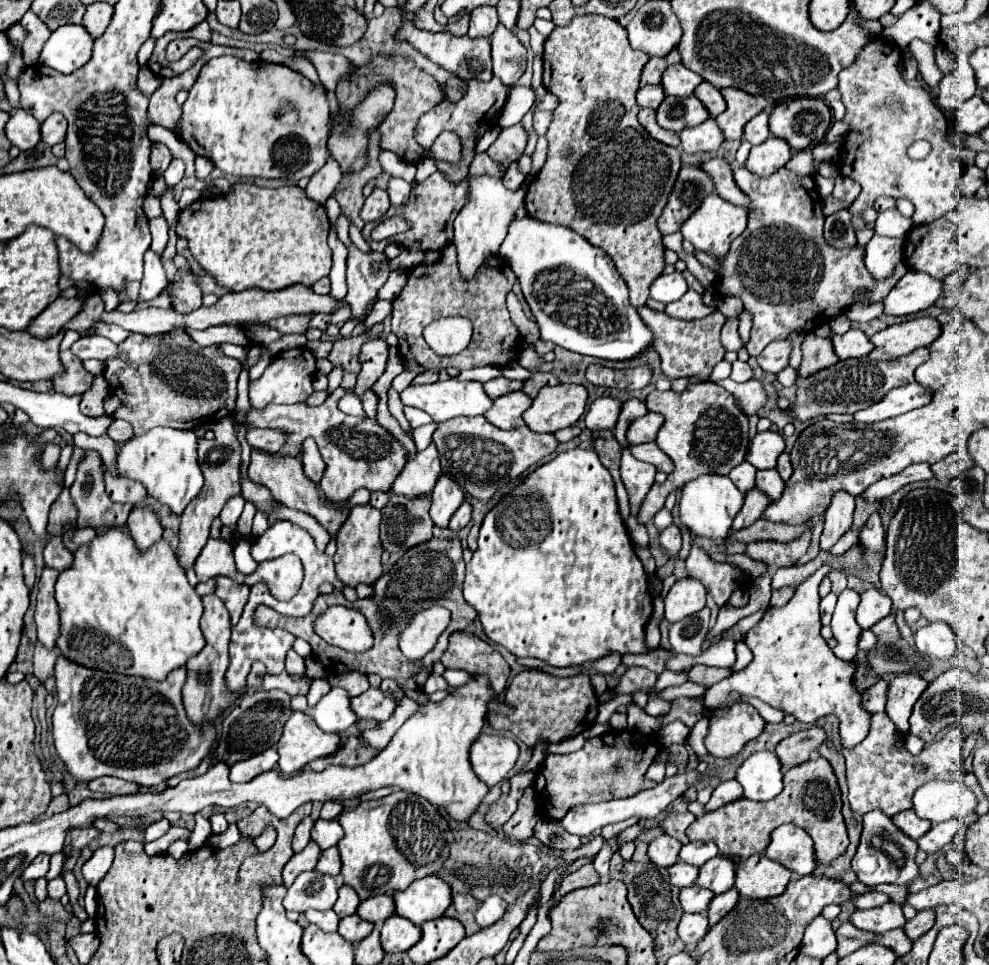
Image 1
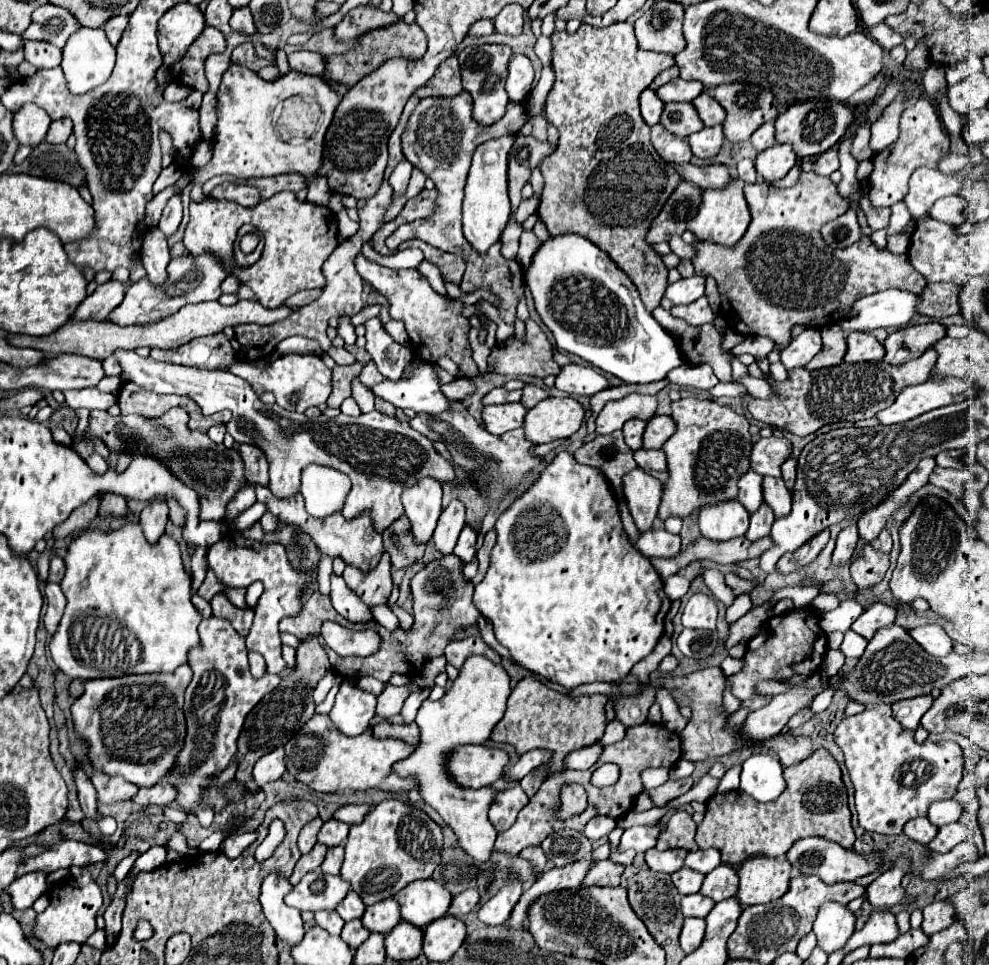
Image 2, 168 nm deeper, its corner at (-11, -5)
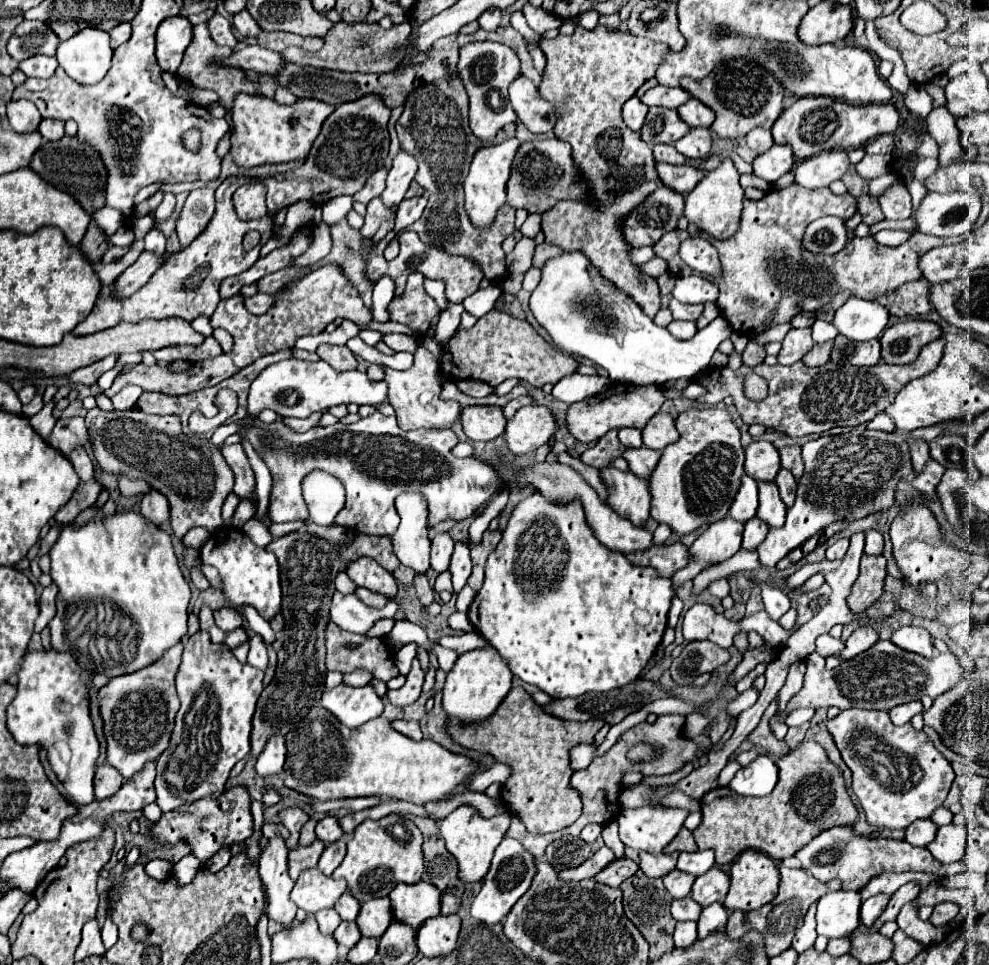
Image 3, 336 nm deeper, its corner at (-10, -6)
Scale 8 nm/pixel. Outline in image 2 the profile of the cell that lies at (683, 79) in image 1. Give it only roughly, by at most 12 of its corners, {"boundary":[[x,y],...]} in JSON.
{"boundary":[[675,78],[657,90],[663,102],[693,102],[703,92],[699,82]]}

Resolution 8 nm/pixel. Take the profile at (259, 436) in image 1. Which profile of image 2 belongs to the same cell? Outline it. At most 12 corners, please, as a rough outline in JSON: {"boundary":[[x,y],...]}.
{"boundary":[[239,444],[245,482],[267,486],[269,464],[257,446]]}

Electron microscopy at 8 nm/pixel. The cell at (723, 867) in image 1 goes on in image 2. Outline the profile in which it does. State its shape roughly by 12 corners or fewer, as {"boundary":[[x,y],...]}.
{"boundary":[[729,864],[705,876],[699,892],[713,902],[735,896],[737,872]]}

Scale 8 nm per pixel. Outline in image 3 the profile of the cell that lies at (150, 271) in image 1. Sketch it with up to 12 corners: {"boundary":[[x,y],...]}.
{"boundary":[[152,227],[146,251],[154,255],[166,253],[166,237],[158,227]]}

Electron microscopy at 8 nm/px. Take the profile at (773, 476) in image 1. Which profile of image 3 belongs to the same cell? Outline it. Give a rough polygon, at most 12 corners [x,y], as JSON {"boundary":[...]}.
{"boundary":[[758,483],[758,517],[782,527],[786,507],[776,483]]}

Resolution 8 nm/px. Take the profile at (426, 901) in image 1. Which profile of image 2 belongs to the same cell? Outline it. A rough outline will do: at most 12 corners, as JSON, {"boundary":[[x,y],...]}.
{"boundary":[[417,880],[395,894],[401,918],[425,928],[447,914],[451,894]]}

